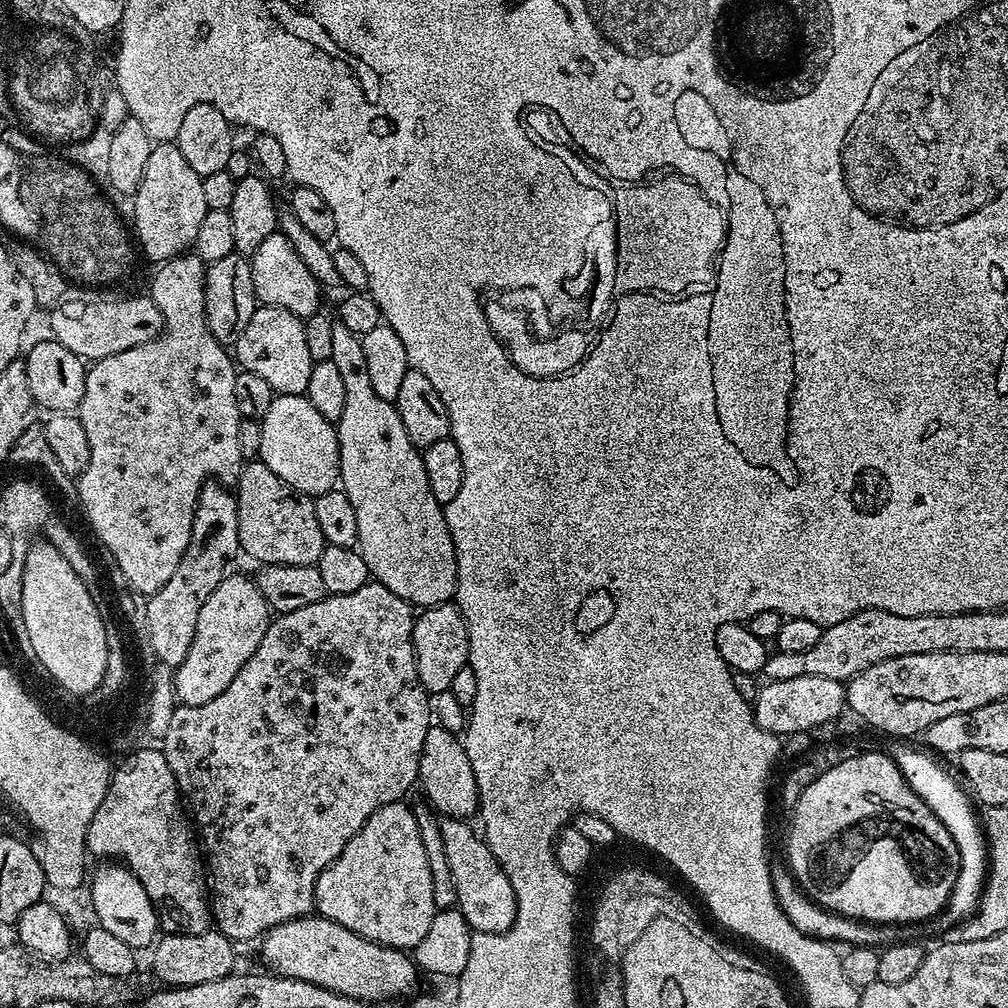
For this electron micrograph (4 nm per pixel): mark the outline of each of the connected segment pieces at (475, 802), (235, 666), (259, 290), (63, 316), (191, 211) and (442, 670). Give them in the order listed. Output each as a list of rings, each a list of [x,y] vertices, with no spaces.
[[[439,726],[429,728],[426,742],[422,742],[419,783],[424,784],[427,803],[441,817],[468,820],[477,815],[480,807],[478,782],[474,770],[470,770],[470,758],[464,749],[464,741],[457,733]]]
[[[235,574],[224,576],[222,582],[214,586],[214,594],[206,598],[198,614],[198,626],[194,630],[194,642],[190,642],[190,654],[186,654],[184,661],[174,670],[177,701],[186,706],[202,706],[202,702],[210,702],[210,698],[218,698],[218,694],[222,694],[222,690],[226,690],[226,686],[234,682],[234,674],[242,670],[250,654],[258,650],[258,642],[262,642],[262,634],[266,634],[269,623],[270,609],[266,598],[262,598],[255,579],[248,577],[247,580],[246,577],[235,576]]]
[[[280,231],[270,234],[270,238],[262,241],[262,246],[254,250],[250,263],[256,299],[261,305],[269,304],[275,308],[290,310],[290,314],[301,318],[310,317],[321,311],[320,283],[314,278],[314,274],[310,274],[310,270],[306,270],[306,265],[302,263],[302,258],[298,258],[294,246],[290,246],[290,242]]]
[[[151,295],[144,296],[92,296],[89,300],[69,298],[58,307],[51,309],[51,335],[66,350],[70,350],[85,362],[95,362],[102,358],[110,358],[110,354],[122,354],[134,346],[142,346],[154,338],[158,338],[164,330],[164,315],[162,310],[152,300]]]
[[[172,142],[157,143],[150,154],[150,162],[146,162],[146,174],[142,174],[142,182],[135,195],[134,216],[130,219],[139,247],[141,244],[145,254],[155,262],[172,260],[187,253],[195,245],[198,226],[202,226],[202,218],[206,218],[208,210],[206,198],[202,195],[202,178],[192,169],[190,162],[182,158],[182,150],[178,150]]]
[[[455,603],[423,609],[412,621],[412,645],[418,678],[425,692],[431,694],[449,691],[458,670],[462,670],[468,662],[468,631]]]

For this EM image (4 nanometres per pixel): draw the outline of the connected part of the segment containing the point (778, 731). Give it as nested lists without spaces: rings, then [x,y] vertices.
[[[799,676],[798,678],[786,678],[785,680],[768,680],[759,689],[755,703],[752,704],[752,712],[756,716],[758,726],[762,730],[772,732],[774,735],[787,738],[795,732],[808,732],[819,724],[828,724],[840,716],[840,711],[846,708],[846,688],[841,681],[834,678],[818,678],[817,676]]]

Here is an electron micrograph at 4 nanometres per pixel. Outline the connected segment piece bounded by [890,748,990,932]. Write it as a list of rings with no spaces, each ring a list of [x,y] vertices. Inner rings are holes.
[[[896,748],[891,749],[890,755],[892,761],[898,766],[898,770],[906,778],[906,782],[914,790],[914,794],[918,794],[918,798],[922,798],[922,802],[930,806],[930,810],[942,822],[942,826],[946,826],[950,838],[954,838],[954,846],[960,855],[960,869],[956,871],[956,881],[952,887],[952,893],[948,895],[947,905],[931,921],[934,931],[944,932],[947,928],[955,929],[957,925],[967,920],[980,903],[990,867],[990,848],[986,843],[984,829],[977,813],[976,816],[972,813],[973,801],[962,787],[961,781],[955,775],[952,777],[939,764],[940,760],[935,755],[924,752],[915,752],[912,748]]]

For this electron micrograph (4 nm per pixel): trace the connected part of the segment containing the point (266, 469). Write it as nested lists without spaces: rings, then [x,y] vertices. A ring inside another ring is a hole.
[[[252,458],[241,467],[234,485],[238,510],[240,552],[253,556],[260,564],[316,564],[325,542],[318,518],[314,514],[314,499],[286,486],[270,466]]]

